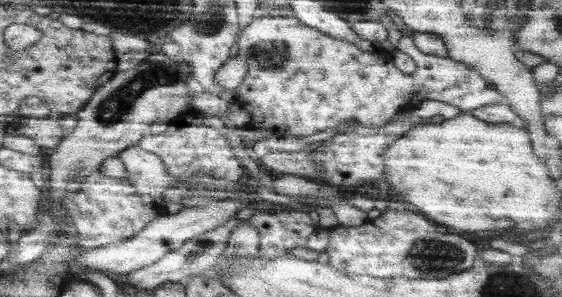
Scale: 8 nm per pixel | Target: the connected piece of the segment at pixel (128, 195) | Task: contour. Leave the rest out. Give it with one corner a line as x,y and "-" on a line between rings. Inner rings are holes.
97,171
85,177
80,192
64,200
68,223
73,229
73,235
76,236
76,243
80,249
94,249
130,239
132,235
140,233
148,223
160,217
158,211
152,211
148,204
136,195
132,185
126,185
126,181
127,179
107,177

